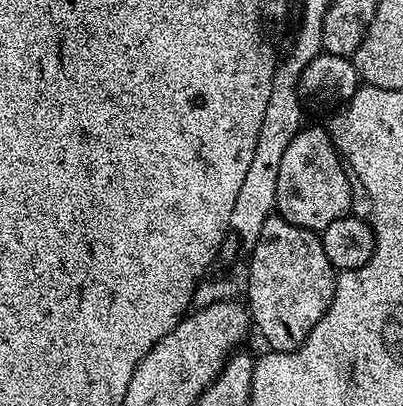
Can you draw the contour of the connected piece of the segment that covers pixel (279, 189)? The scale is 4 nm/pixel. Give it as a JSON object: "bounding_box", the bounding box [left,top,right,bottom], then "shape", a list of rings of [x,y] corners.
{"bounding_box":[274,127,352,234],"shape":[[[301,127],[300,133],[292,139],[290,146],[286,146],[282,163],[278,166],[274,208],[286,222],[317,234],[330,226],[330,222],[338,222],[338,218],[352,212],[350,178],[327,127]]]}

